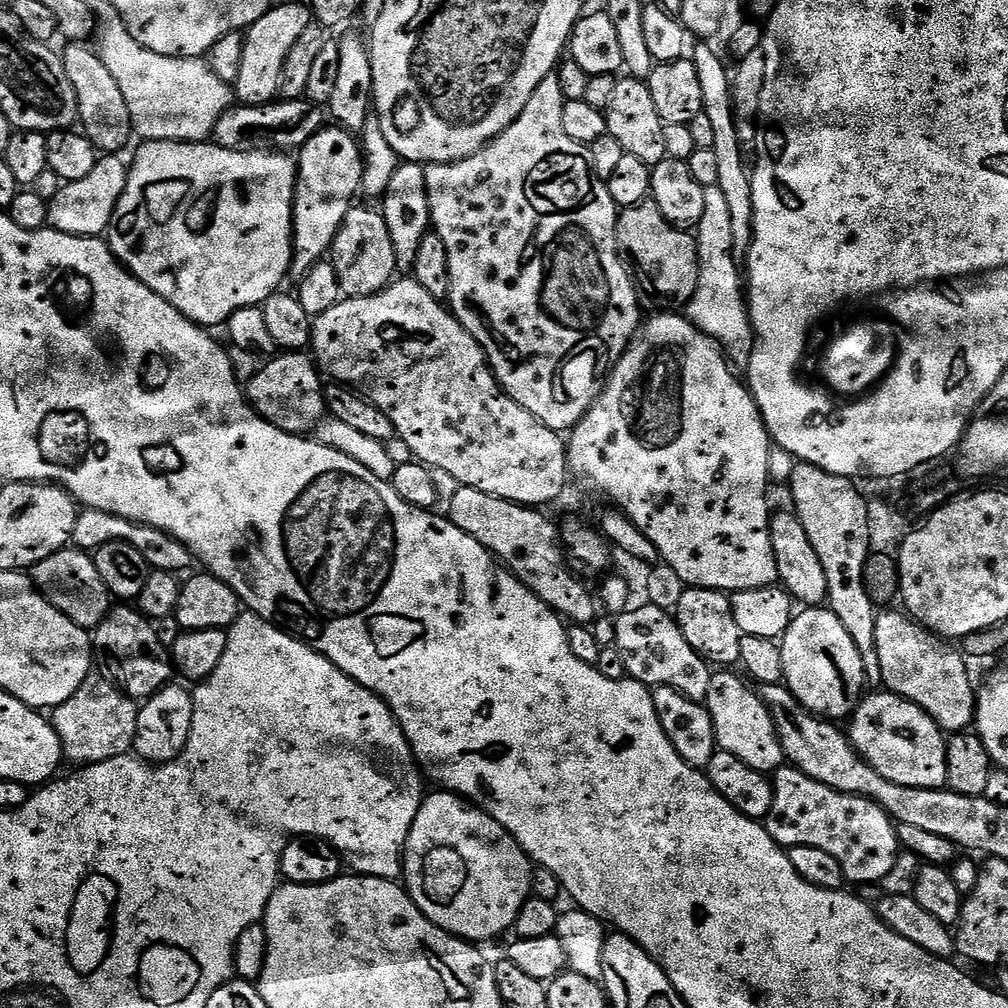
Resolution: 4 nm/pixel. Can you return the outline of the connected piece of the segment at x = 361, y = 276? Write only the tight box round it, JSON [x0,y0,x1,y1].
[330,206,397,297]

